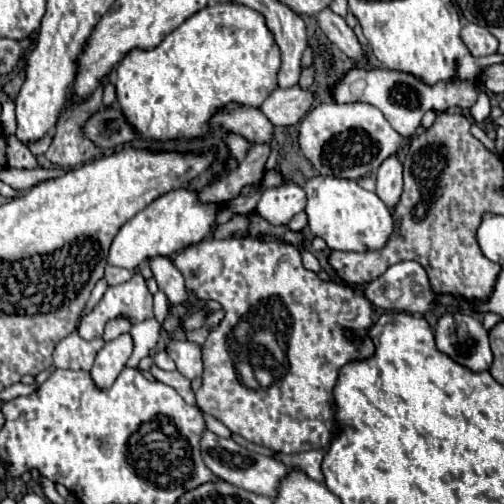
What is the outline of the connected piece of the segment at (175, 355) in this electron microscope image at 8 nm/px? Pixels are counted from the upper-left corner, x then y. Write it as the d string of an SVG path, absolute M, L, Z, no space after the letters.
M170 340L166 352L184 377L196 379L202 375L202 345L196 345L192 341Z

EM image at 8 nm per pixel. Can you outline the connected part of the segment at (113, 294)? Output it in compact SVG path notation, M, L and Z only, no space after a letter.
M136 273L130 281L108 287L102 301L94 307L94 311L82 317L78 333L82 339L102 337L104 325L114 317L128 317L132 323L140 323L144 319L152 319L152 293L146 287L146 281L140 273Z

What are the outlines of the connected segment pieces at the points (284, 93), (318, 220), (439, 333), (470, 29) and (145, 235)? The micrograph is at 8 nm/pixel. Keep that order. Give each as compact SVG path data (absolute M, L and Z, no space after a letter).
M300 87L276 89L260 105L260 111L272 121L272 125L296 125L300 117L304 117L310 111L312 103L312 93L302 91Z
M312 177L302 187L308 195L306 215L308 227L312 235L322 237L326 245L334 251L372 251L382 249L386 239L394 229L394 221L390 209L382 203L382 199L362 189L352 179L338 179L338 177Z
M448 313L440 317L434 337L438 351L474 373L488 371L494 361L488 331L470 315Z
M468 23L461 31L461 39L464 41L464 45L470 49L470 53L474 57L482 57L482 55L492 55L496 53L498 49L498 41L496 37L486 31L484 27L480 25L474 25L474 23Z
M186 189L170 191L158 197L156 201L152 201L146 209L142 209L128 223L122 225L122 229L118 231L118 235L110 245L108 263L114 267L134 271L152 257L170 257L172 253L180 251L186 245L200 243L212 231L216 211L218 205L198 203L194 191L186 191Z

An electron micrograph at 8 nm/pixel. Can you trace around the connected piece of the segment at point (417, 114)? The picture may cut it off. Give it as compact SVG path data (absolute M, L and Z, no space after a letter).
M354 67L346 73L344 81L334 89L334 99L338 103L370 103L378 107L388 123L402 135L402 137L412 137L416 129L420 127L422 115L432 109L432 111L446 111L450 107L460 107L460 109L470 109L476 103L476 83L472 81L450 81L450 83L438 83L434 87L424 85L418 81L414 75L400 73L400 71L390 71L390 69L360 69Z

